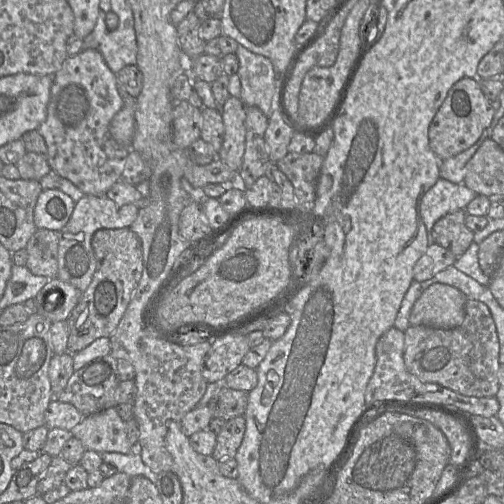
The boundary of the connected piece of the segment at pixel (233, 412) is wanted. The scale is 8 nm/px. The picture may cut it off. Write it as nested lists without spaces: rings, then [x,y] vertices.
[[[223,386],[212,397],[207,406],[213,418],[222,418],[228,421],[244,415],[248,403],[248,393]]]

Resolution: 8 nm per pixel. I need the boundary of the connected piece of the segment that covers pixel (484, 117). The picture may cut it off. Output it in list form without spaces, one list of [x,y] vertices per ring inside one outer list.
[[[460,79],[449,90],[446,99],[429,126],[429,144],[432,151],[440,161],[444,161],[467,150],[491,125],[495,112],[480,87],[479,79]]]

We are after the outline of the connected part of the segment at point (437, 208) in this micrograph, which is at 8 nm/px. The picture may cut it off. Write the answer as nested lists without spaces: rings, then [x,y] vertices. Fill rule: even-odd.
[[[441,177],[437,180],[421,201],[421,218],[426,227],[428,245],[435,244],[432,228],[436,221],[447,214],[465,210],[477,195],[464,183],[454,184]]]

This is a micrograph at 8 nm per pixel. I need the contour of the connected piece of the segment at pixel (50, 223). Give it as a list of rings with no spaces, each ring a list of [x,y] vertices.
[[[60,189],[43,190],[34,208],[37,229],[60,231],[69,221],[75,202]]]

